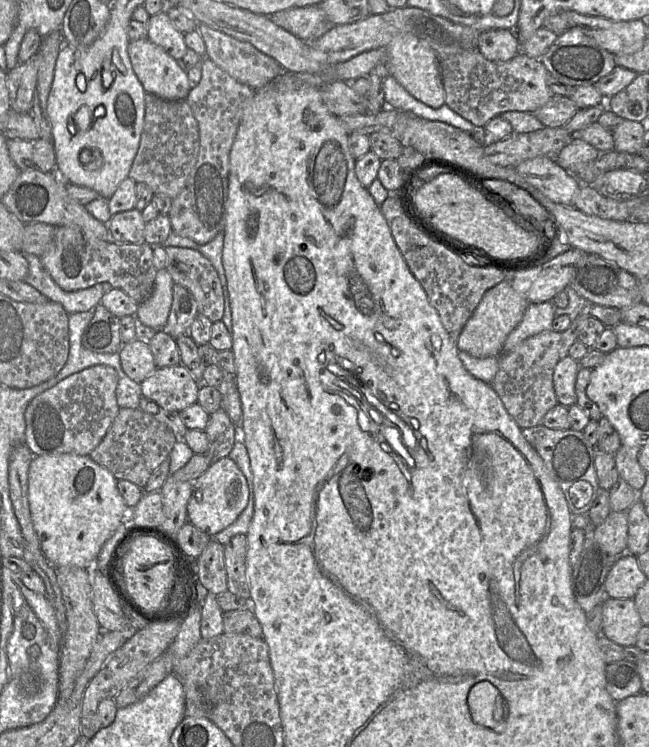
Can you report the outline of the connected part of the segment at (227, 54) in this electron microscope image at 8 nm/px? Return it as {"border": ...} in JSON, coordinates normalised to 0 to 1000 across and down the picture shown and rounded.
{"border":[[[305,31],[304,41],[316,58],[316,76],[325,79],[364,108],[388,119],[399,119],[408,115],[439,96],[438,91],[424,79],[401,70],[384,56],[370,55],[314,31]]]}

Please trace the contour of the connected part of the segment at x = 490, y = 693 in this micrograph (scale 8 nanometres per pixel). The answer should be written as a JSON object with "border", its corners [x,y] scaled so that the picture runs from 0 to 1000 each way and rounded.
{"border":[[[746,910],[730,914],[720,929],[726,961],[747,975],[766,979],[781,963],[783,946],[769,922]]]}

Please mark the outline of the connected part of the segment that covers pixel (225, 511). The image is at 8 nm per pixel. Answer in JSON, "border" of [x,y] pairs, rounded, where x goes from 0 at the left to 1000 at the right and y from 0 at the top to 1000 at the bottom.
{"border":[[[353,612],[328,617],[322,627],[297,644],[288,675],[288,696],[324,719],[357,701],[382,673],[381,643],[365,621]]]}

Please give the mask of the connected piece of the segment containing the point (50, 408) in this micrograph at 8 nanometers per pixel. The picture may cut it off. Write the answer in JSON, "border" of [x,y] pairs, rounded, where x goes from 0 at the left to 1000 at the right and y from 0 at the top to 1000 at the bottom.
{"border":[[[146,489],[59,527],[39,550],[39,596],[52,609],[137,609],[157,590],[183,552],[180,514],[182,502],[174,493]]]}

